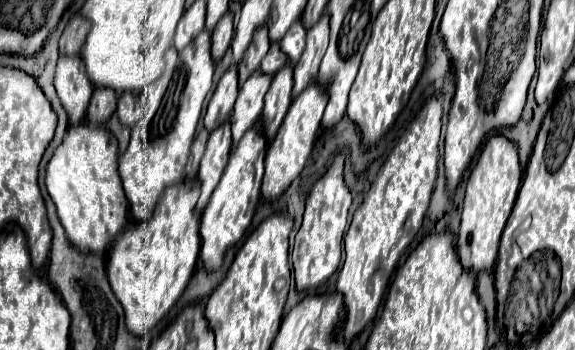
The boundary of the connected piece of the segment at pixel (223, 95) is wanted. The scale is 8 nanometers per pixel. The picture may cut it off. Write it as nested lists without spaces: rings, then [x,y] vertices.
[[[232,64],[228,68],[228,72],[222,76],[222,80],[218,82],[218,86],[208,102],[208,110],[204,116],[204,126],[208,132],[218,128],[222,122],[226,122],[226,118],[236,102],[236,96],[238,96],[238,70],[236,70],[236,64]]]

